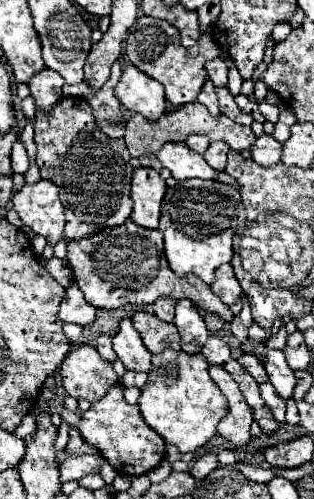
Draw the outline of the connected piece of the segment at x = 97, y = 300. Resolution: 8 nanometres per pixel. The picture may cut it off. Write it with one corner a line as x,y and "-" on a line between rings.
125,220
125,224
117,228
103,230
79,242
69,242
67,260
71,264
77,286
85,294
85,300
95,308
111,310
125,304
147,306
153,304
157,298
187,298
199,310
217,314
225,322
233,320
233,312
229,310
229,306
225,306
205,282
201,282
197,276
177,278
177,274
173,274
163,254
163,234
159,230
141,228
133,220

